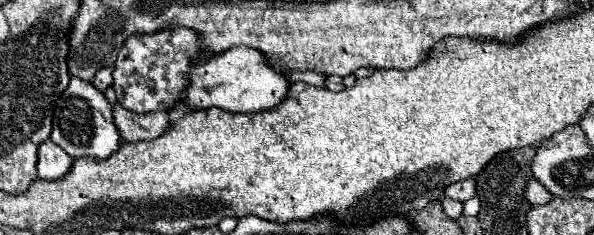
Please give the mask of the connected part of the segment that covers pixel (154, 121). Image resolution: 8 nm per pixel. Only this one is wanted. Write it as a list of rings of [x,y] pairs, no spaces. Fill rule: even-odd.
[[[121,104],[113,106],[113,120],[119,130],[123,142],[139,142],[153,140],[161,136],[161,132],[169,126],[167,112],[153,112],[149,116],[135,116],[135,112],[127,112]]]

